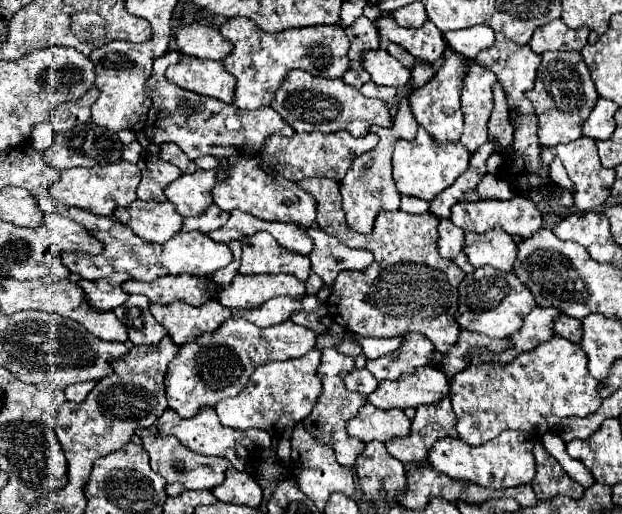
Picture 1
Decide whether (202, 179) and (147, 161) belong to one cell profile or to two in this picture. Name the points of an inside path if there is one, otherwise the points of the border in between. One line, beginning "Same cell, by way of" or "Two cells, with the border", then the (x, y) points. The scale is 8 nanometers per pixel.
Two cells, with the border (167, 201), (165, 189), (168, 187), (168, 184), (171, 184), (174, 180), (177, 180), (183, 173)

